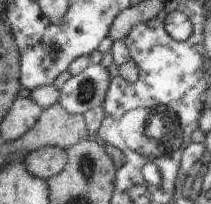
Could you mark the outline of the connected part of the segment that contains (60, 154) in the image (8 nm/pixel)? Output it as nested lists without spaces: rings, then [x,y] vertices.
[[[46,146],[31,151],[24,158],[26,169],[42,179],[59,174],[67,166],[67,161],[67,151],[58,146]]]

